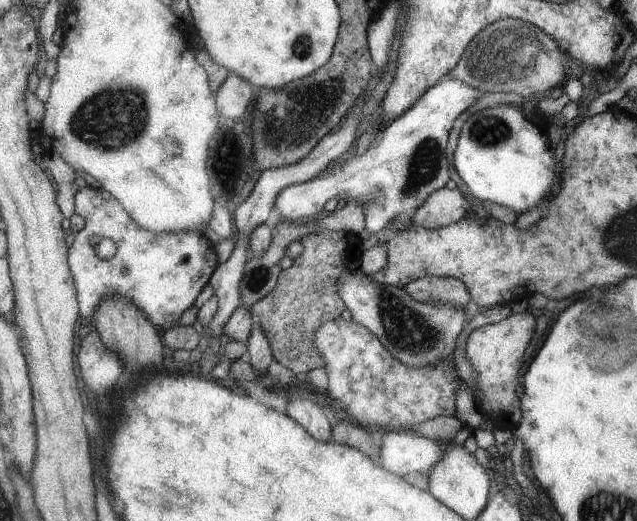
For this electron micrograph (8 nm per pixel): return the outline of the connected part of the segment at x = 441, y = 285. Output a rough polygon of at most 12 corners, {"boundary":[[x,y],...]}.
{"boundary":[[426,276],[404,286],[417,302],[465,309],[470,292],[458,278]]}

